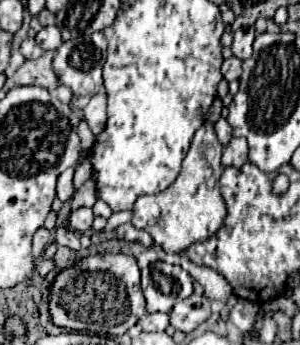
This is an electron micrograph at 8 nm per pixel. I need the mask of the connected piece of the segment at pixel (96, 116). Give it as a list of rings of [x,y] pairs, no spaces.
[[[101,89],[97,95],[91,97],[91,101],[83,109],[83,113],[85,113],[85,121],[89,123],[91,131],[95,135],[101,133],[105,123],[107,123],[107,97],[105,97],[105,89]]]

